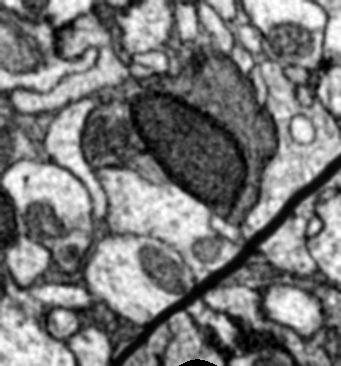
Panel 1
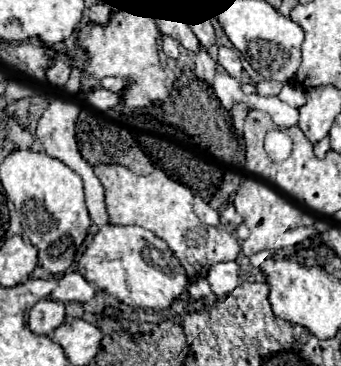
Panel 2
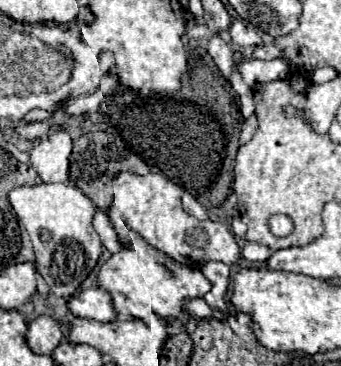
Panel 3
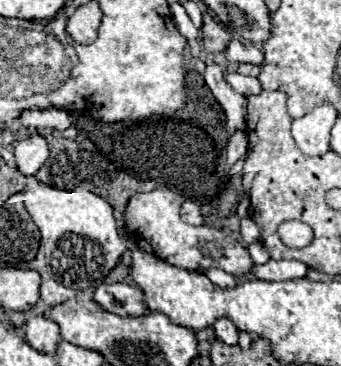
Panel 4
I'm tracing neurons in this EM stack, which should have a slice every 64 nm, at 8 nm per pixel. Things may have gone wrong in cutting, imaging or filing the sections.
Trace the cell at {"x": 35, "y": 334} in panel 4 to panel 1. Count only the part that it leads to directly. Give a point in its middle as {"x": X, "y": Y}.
{"x": 62, "y": 324}

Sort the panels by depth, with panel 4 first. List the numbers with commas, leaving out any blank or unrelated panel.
4, 3, 2, 1

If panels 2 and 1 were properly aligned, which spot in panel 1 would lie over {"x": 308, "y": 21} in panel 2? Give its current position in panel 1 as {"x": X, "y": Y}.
{"x": 326, "y": 5}

